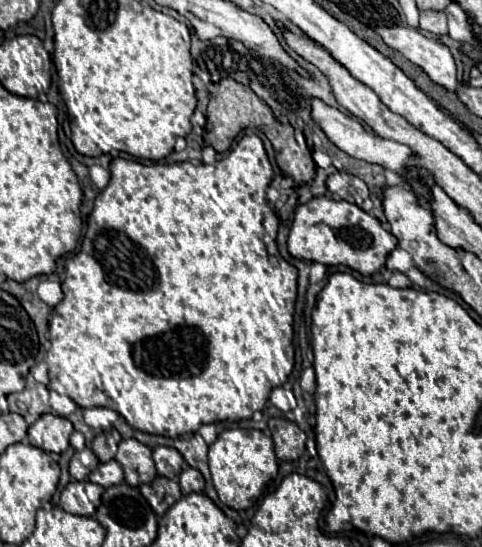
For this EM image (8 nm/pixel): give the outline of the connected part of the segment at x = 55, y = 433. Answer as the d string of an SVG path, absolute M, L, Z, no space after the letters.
M42 415L28 427L28 441L48 453L62 453L70 445L72 423L60 415Z

